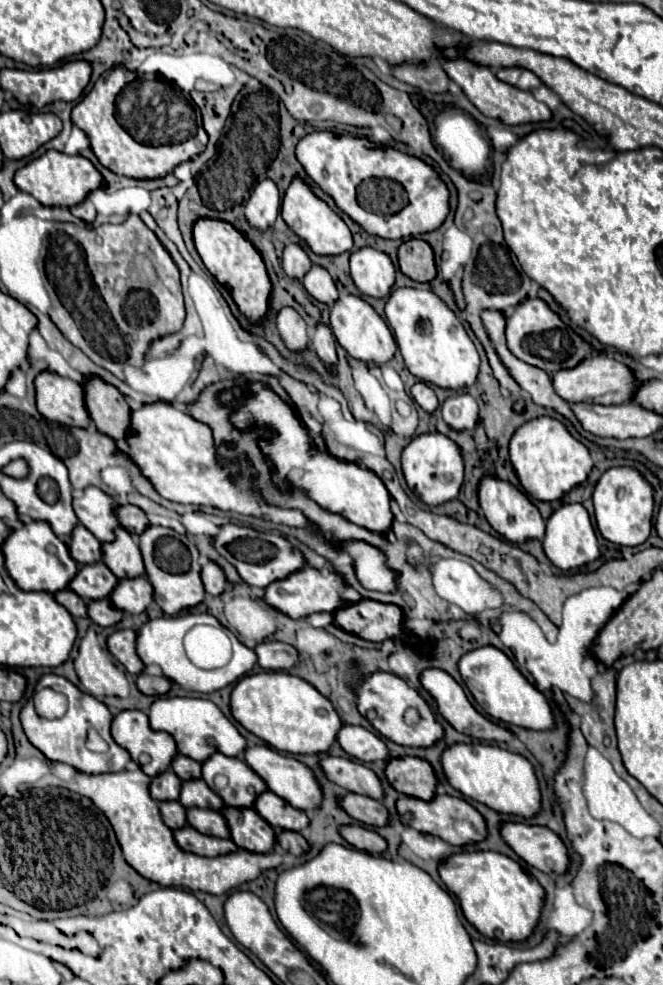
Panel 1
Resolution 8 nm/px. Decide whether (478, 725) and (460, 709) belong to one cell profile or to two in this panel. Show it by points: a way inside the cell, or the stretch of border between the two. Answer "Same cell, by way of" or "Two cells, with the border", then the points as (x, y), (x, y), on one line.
Same cell, by way of (471, 715)

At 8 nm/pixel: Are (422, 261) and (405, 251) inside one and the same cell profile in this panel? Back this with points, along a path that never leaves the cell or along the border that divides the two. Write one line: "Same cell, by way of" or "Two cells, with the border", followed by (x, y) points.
Same cell, by way of (413, 259)

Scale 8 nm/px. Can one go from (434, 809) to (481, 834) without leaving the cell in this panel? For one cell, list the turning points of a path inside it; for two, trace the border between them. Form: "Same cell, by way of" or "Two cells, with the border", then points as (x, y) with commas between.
Same cell, by way of (476, 821)

